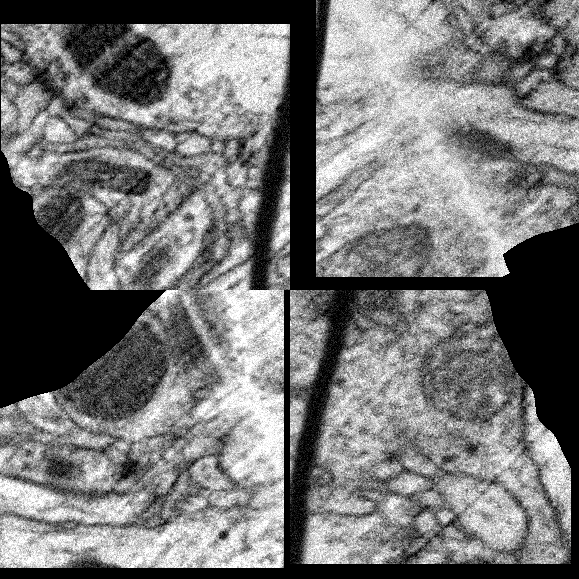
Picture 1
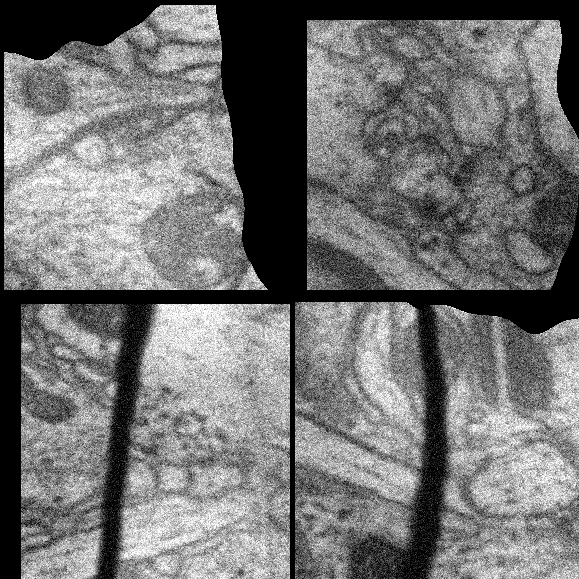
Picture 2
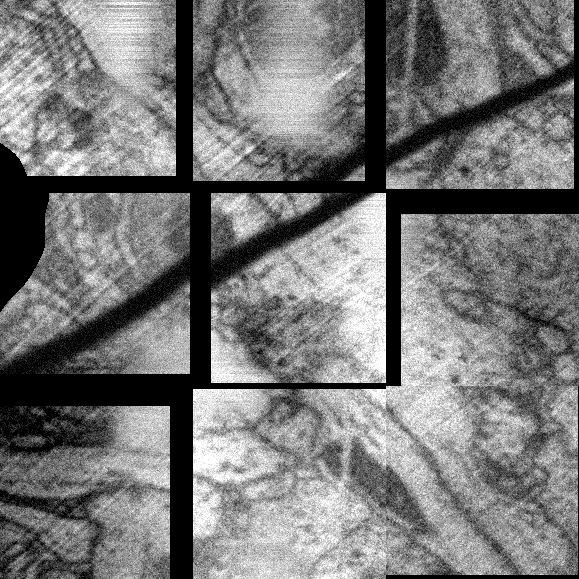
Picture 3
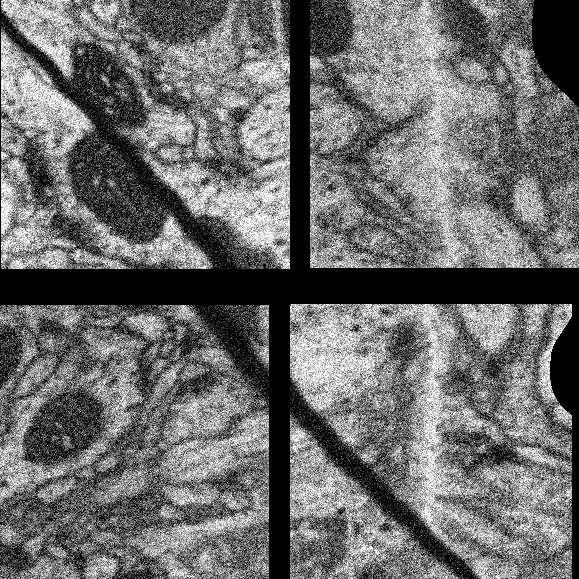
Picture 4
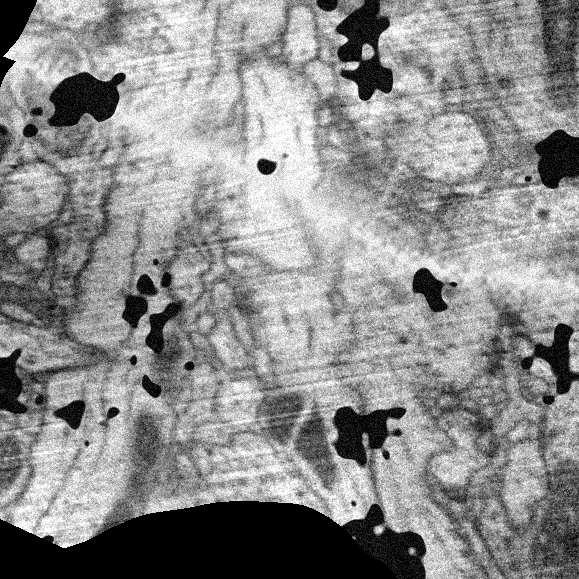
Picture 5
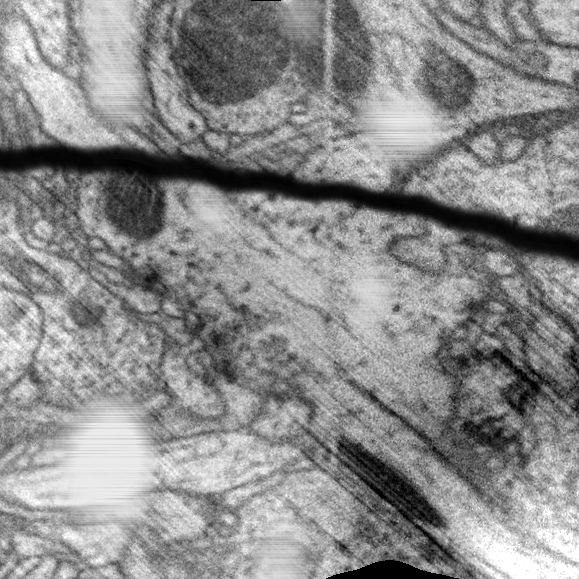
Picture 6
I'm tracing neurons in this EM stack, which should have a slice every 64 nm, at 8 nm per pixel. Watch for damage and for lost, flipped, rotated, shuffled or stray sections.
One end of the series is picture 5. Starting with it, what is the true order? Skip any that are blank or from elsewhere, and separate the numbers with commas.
5, 3, 6, 2, 1, 4

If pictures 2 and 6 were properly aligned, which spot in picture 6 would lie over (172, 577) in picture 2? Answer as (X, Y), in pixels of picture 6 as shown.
(235, 515)

